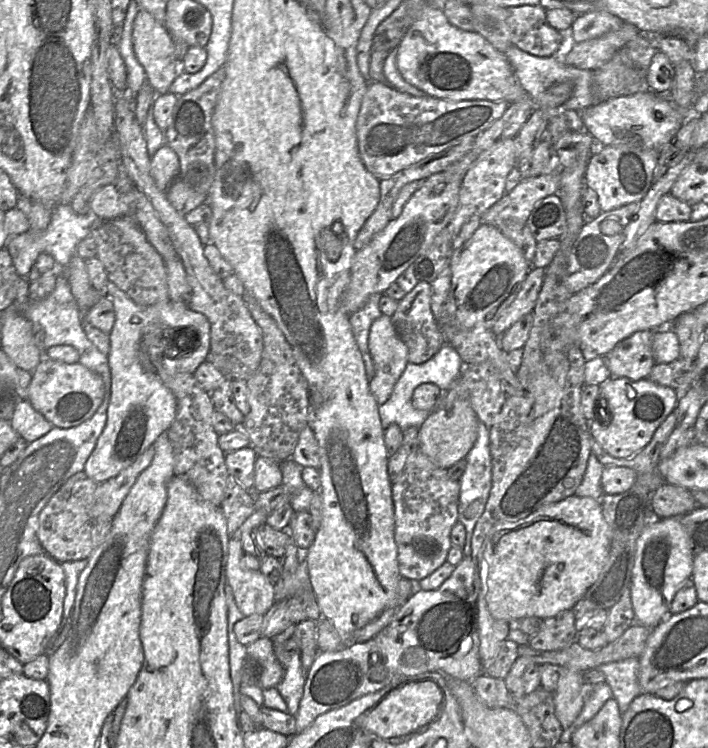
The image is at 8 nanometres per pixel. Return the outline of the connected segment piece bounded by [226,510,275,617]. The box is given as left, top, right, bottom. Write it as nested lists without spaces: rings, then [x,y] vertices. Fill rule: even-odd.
[[[255,510],[237,531],[231,534],[228,543],[226,579],[232,590],[235,603],[244,617],[254,614],[265,615],[275,603],[275,584],[271,583],[259,570],[246,569],[240,562],[242,555],[242,535],[249,530],[258,528],[260,525],[264,524],[267,517],[268,514],[265,512]]]

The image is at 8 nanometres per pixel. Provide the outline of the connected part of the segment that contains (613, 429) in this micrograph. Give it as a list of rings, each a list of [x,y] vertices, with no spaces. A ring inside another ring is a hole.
[[[611,377],[601,385],[597,417],[587,421],[590,434],[609,455],[630,458],[650,442],[658,426],[675,410],[679,394],[648,378],[632,381],[626,377]]]

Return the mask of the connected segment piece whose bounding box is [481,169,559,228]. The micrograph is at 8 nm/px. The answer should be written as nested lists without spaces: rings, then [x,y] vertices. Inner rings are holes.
[[[559,169],[548,174],[522,178],[511,191],[487,209],[482,223],[499,227],[502,223],[526,224],[535,203],[549,195],[558,194]]]

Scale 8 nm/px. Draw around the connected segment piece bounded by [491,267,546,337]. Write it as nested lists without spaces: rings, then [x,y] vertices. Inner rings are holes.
[[[546,268],[530,269],[516,298],[492,326],[491,331],[496,337],[501,337],[515,322],[532,312],[542,288],[545,272]]]

